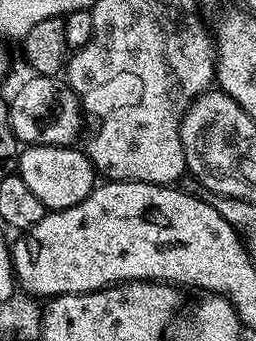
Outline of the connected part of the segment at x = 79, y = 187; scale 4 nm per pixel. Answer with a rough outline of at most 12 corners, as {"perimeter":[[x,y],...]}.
{"perimeter":[[31,144],[16,174],[51,212],[96,186],[85,151]]}

